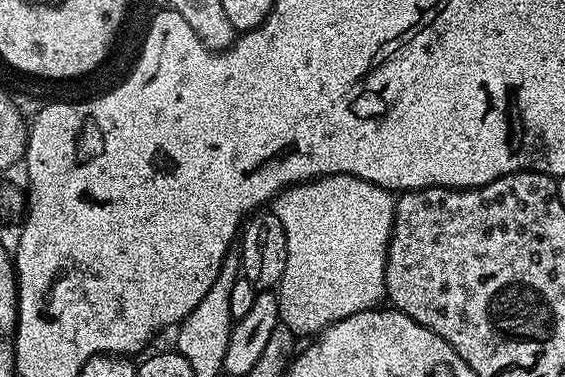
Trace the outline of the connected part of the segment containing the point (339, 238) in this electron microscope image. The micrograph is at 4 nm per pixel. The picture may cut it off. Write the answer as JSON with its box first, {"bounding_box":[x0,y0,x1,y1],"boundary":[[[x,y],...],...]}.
{"bounding_box":[271,187,390,337],"boundary":[[[289,187],[272,201],[271,211],[286,228],[285,273],[276,297],[279,322],[292,334],[308,337],[317,335],[333,322],[378,306],[386,298],[384,271],[390,240],[383,237],[383,241],[379,241],[371,253],[363,253],[363,245],[355,245],[355,237],[351,237],[351,229],[355,229],[355,213],[351,213],[351,205],[303,205],[303,193],[295,193]]]}

